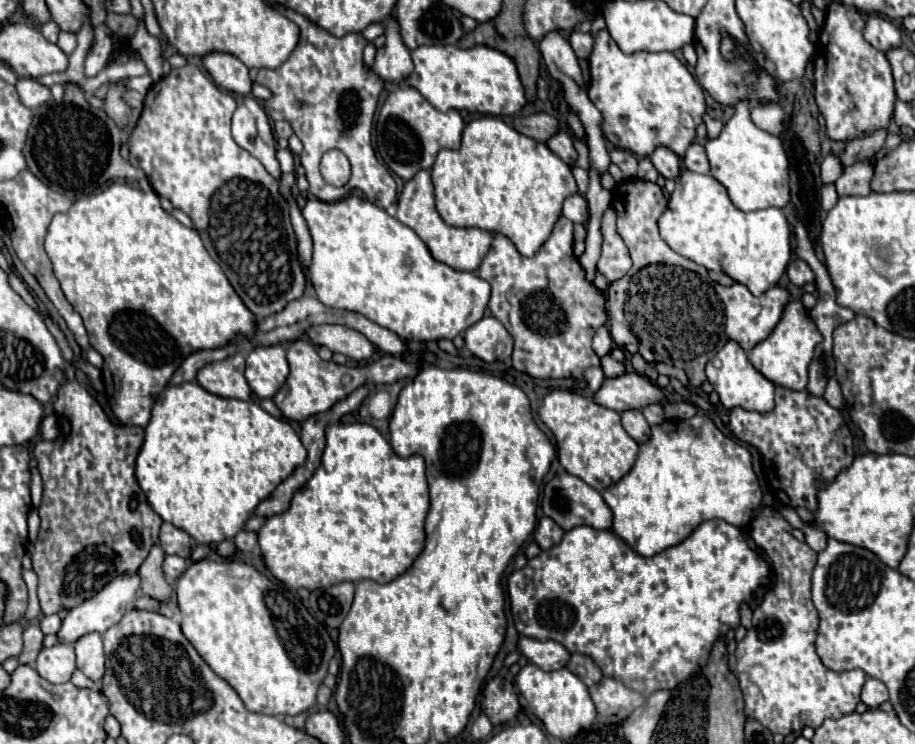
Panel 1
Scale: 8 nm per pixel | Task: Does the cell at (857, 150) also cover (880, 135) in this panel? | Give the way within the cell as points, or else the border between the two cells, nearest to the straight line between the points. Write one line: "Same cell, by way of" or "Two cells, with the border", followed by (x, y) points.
Same cell, by way of (865, 142)

